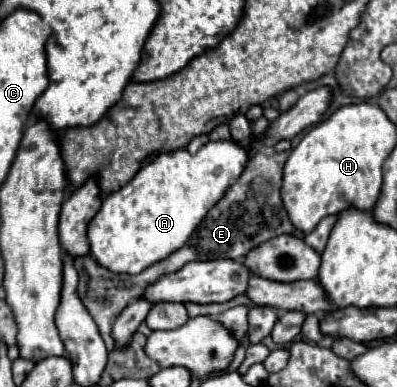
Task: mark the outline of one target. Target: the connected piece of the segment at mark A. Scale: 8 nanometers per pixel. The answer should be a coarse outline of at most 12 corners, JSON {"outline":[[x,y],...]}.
{"outline":[[324,86],[250,148],[158,154],[88,226],[100,266],[140,274],[186,244],[262,146],[316,124]]}

